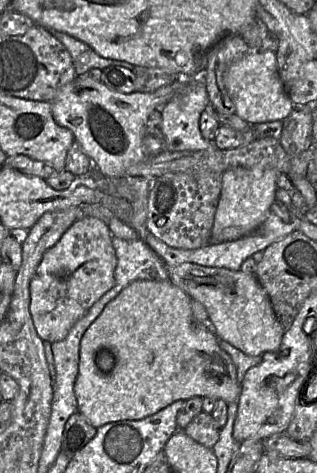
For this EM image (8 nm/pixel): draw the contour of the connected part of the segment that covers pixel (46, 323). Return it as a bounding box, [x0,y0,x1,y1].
[29,215,115,342]

